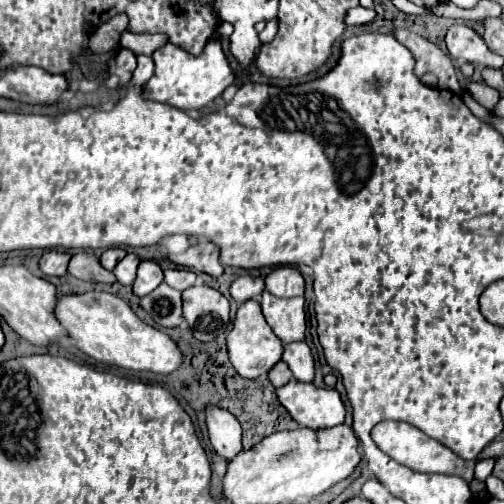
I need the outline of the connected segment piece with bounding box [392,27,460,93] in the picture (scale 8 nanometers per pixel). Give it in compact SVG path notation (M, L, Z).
M402 27L394 29L392 35L412 51L412 55L416 59L414 73L418 77L422 77L424 73L434 73L438 77L440 89L448 89L454 93L460 91L460 83L456 79L456 71L454 71L450 57L444 55L434 43L430 43L428 39L416 35L408 29L402 29Z

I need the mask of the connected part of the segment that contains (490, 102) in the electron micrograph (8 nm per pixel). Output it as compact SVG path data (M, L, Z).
M468 81L466 89L470 91L470 95L472 95L480 105L484 105L484 107L490 109L490 111L496 107L496 103L498 103L498 99L500 99L500 93L498 93L496 89L492 89L490 85L486 85L486 83Z

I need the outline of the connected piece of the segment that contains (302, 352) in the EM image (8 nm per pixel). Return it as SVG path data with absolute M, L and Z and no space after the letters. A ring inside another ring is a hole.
M296 341L296 343L286 343L282 361L288 363L290 371L294 373L294 379L310 383L314 379L314 359L310 353L310 347L306 341Z

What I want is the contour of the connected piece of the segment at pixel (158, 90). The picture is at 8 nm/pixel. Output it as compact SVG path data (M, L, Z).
M212 37L206 47L202 49L200 55L186 53L182 47L166 43L160 49L152 53L152 59L156 63L156 73L154 77L144 85L142 95L146 99L158 101L158 103L168 103L174 105L182 111L190 109L202 109L206 103L214 101L222 91L234 81L232 69L228 65L228 59L220 47L220 41Z

